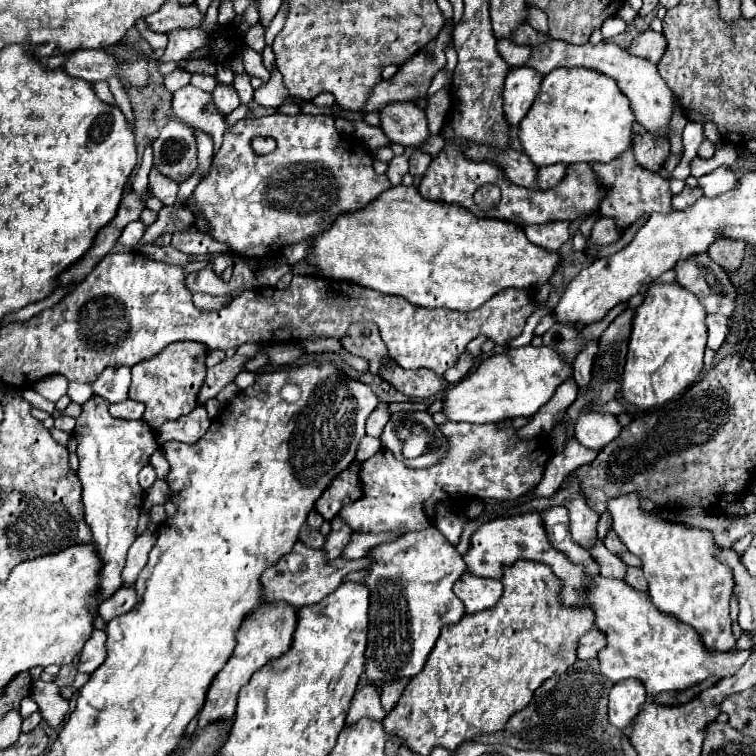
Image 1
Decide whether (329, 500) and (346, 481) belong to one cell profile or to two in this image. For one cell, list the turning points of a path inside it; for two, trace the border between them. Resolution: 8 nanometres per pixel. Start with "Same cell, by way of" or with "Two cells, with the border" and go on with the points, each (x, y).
Same cell, by way of (339, 491)

